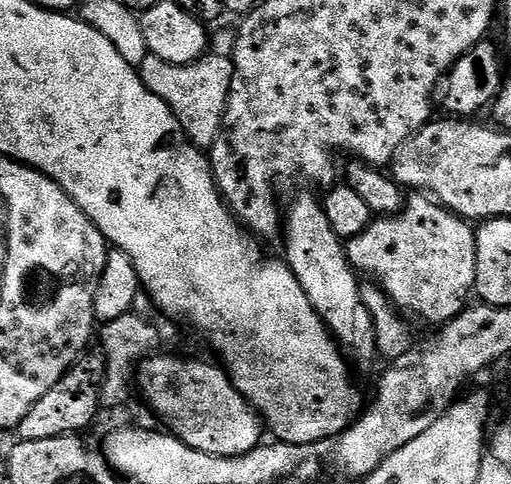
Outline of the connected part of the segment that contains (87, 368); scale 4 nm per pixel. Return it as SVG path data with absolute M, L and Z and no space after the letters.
M83 354L78 362L71 365L68 373L64 373L64 377L60 377L60 381L52 385L52 389L48 389L48 393L44 393L44 397L40 397L36 405L32 405L32 409L28 409L28 413L18 422L16 428L19 440L44 441L47 437L82 433L82 430L97 417L98 411L100 412L99 399L106 373L106 362L101 354L90 354Z

